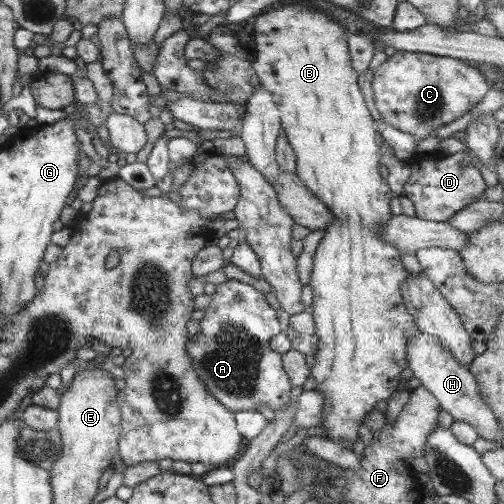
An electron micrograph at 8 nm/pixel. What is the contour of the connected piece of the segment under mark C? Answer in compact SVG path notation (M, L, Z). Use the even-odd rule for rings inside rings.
M396 51L375 67L372 74L373 102L381 121L411 134L416 143L461 118L490 89L477 68L455 58L421 52Z

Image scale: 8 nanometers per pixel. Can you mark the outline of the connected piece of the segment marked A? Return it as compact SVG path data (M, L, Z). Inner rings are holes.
M227 280L215 288L211 302L203 309L203 317L198 321L200 330L192 336L186 352L194 362L194 370L215 400L220 401L231 412L254 410L257 406L267 406L272 411L284 408L290 402L291 383L282 367L282 356L269 349L269 340L281 333L275 312L265 304L263 294L247 284Z

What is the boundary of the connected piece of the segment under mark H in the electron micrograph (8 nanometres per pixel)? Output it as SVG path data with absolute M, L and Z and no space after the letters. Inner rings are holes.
M420 332L406 343L406 352L409 361L407 367L413 377L419 379L420 385L438 400L439 408L445 409L454 421L471 425L481 439L493 442L500 438L501 428L497 417L482 397L474 374L465 365L459 364L449 350L443 349L437 337Z

